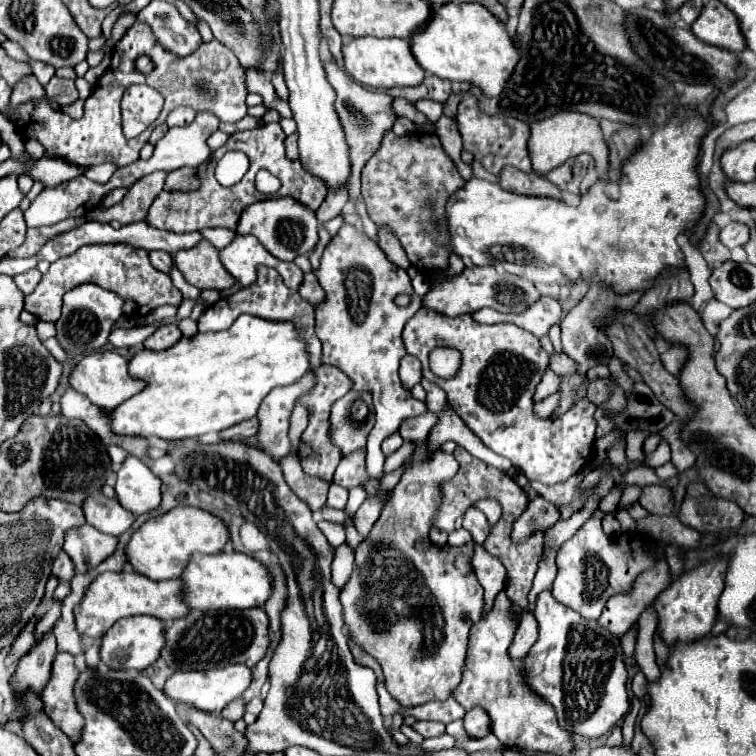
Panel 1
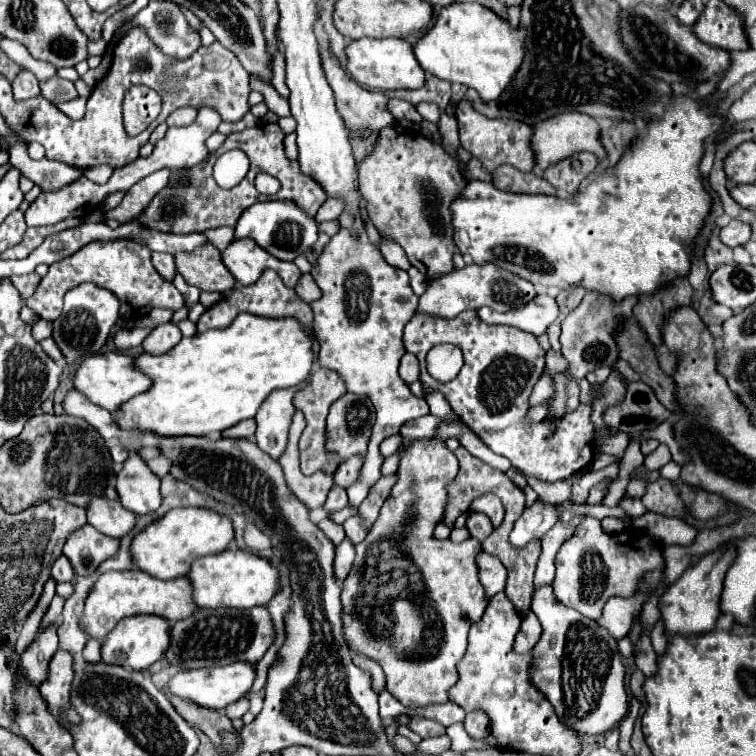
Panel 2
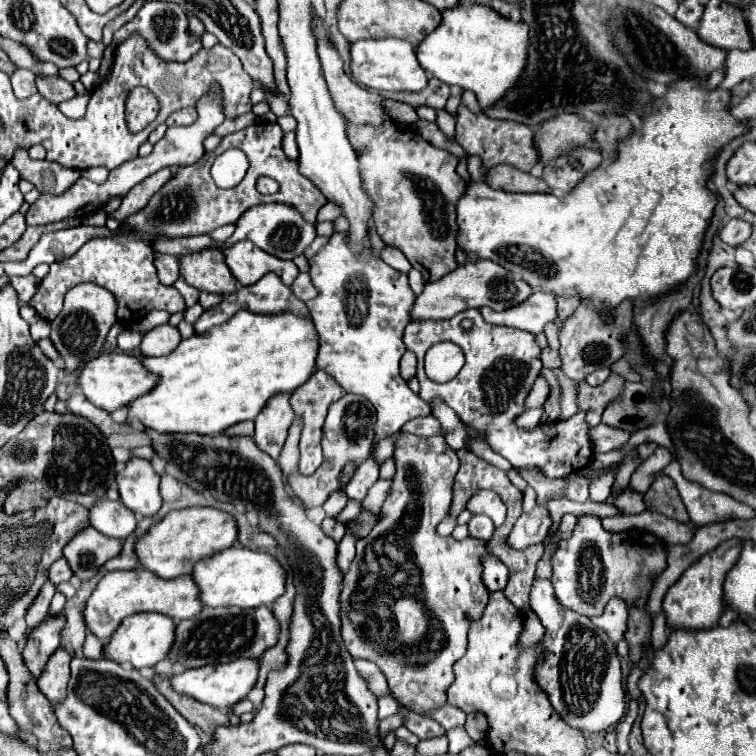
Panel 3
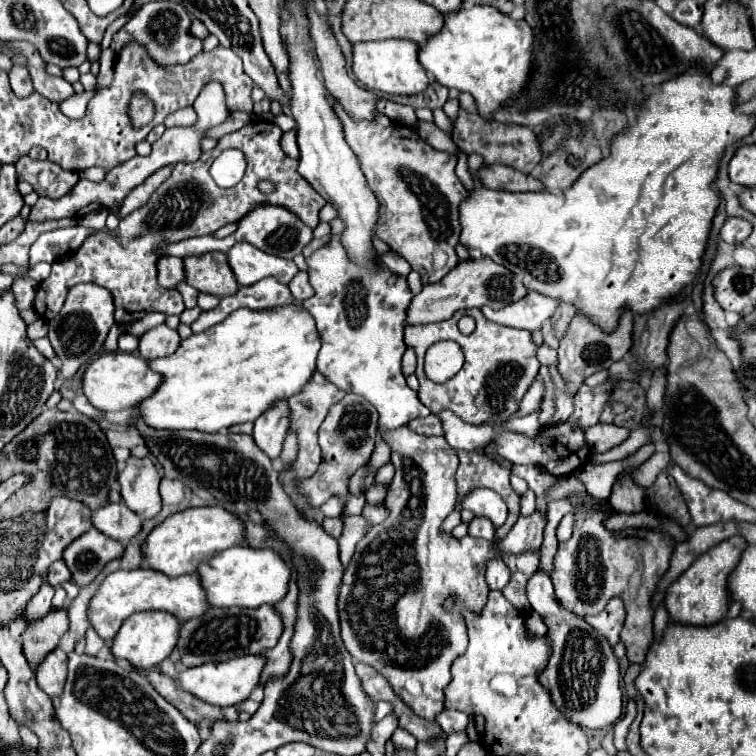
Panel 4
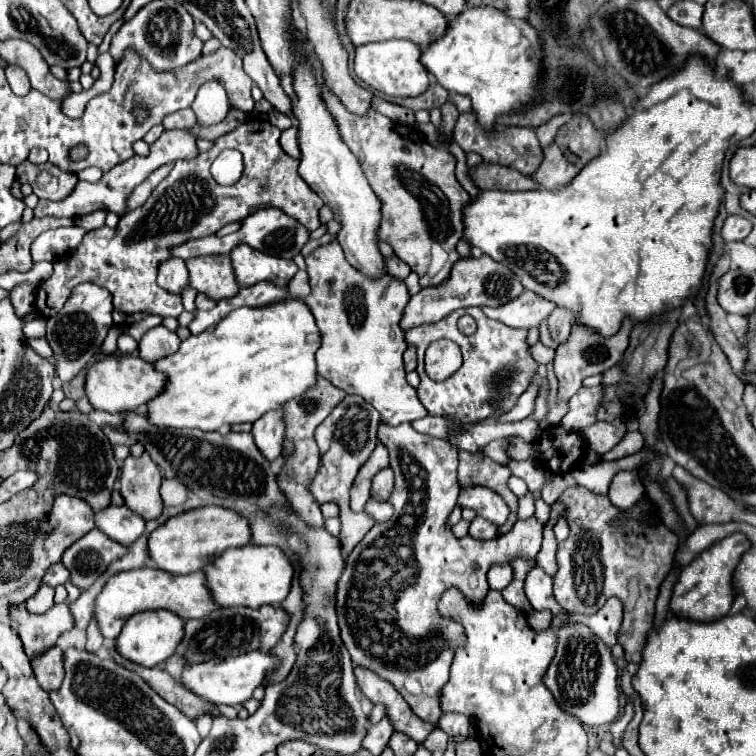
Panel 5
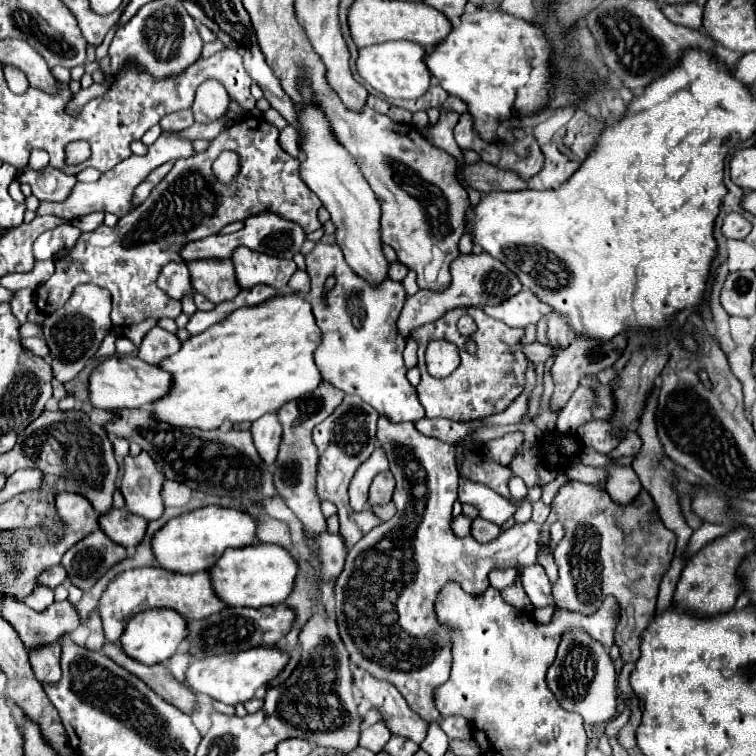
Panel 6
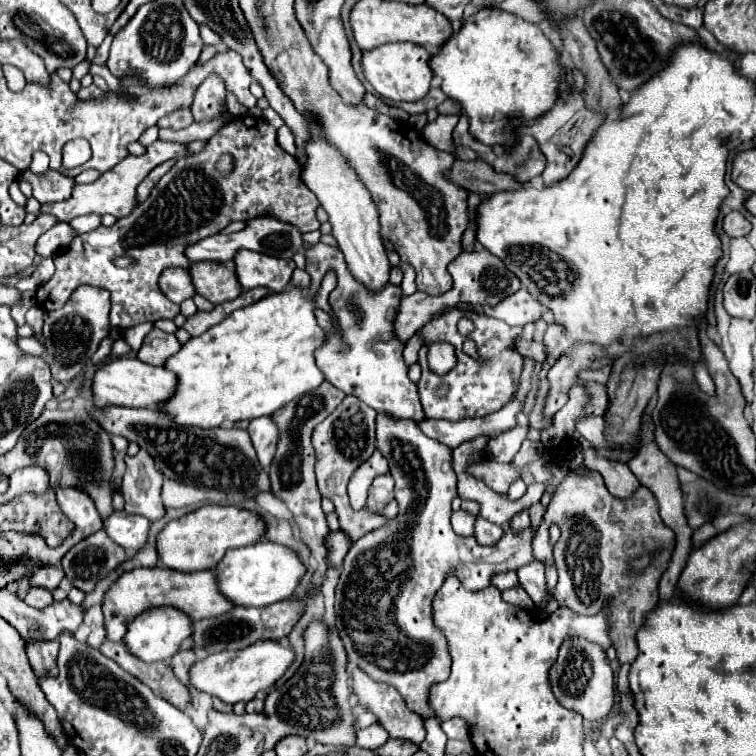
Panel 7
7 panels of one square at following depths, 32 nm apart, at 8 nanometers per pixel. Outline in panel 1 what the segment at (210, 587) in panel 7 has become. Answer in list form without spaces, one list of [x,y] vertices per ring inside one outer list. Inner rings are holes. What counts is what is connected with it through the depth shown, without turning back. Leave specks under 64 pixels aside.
[[[134,570],[100,574],[86,588],[78,610],[74,610],[76,630],[82,634],[82,653],[84,654],[91,644],[98,643],[98,638],[102,638],[102,634],[120,618],[144,614],[144,616],[156,616],[164,624],[170,624],[174,618],[186,616],[188,608],[182,604],[180,588],[182,588],[182,582],[178,578],[154,582]]]

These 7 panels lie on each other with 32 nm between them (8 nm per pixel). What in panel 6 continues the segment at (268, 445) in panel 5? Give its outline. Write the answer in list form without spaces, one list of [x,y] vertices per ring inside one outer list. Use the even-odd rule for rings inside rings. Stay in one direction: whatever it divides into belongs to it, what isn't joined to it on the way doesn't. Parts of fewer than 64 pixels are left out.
[[[272,412],[268,416],[262,416],[252,422],[252,438],[254,444],[266,464],[272,464],[278,456],[280,450],[280,440],[282,440],[282,428],[278,420],[278,412]]]

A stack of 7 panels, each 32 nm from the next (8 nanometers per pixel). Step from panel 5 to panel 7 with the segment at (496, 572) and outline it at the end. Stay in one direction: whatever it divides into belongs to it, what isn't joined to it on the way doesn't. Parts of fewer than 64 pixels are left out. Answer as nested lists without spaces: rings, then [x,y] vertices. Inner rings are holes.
[[[512,570],[512,572],[500,572],[500,574],[492,576],[492,586],[500,588],[500,590],[512,588],[512,586],[516,586],[516,584],[518,584],[518,576],[516,576],[514,570]]]

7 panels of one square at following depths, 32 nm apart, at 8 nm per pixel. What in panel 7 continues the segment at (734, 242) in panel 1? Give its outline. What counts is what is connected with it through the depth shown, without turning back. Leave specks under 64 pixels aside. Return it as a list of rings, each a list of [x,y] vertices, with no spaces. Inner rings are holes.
[[[728,212],[724,216],[724,232],[730,236],[730,238],[742,238],[742,236],[748,236],[748,232],[752,230],[752,224],[740,216],[740,212]]]

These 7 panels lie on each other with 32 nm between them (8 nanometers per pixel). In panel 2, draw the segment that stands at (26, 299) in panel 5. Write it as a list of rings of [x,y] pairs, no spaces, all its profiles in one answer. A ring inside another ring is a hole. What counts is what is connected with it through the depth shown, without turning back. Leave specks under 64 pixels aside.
[[[30,272],[30,274],[24,274],[24,276],[12,276],[12,282],[14,282],[14,286],[20,290],[22,298],[26,300],[28,296],[34,294],[36,286],[40,284],[40,276],[38,276],[36,272]]]

